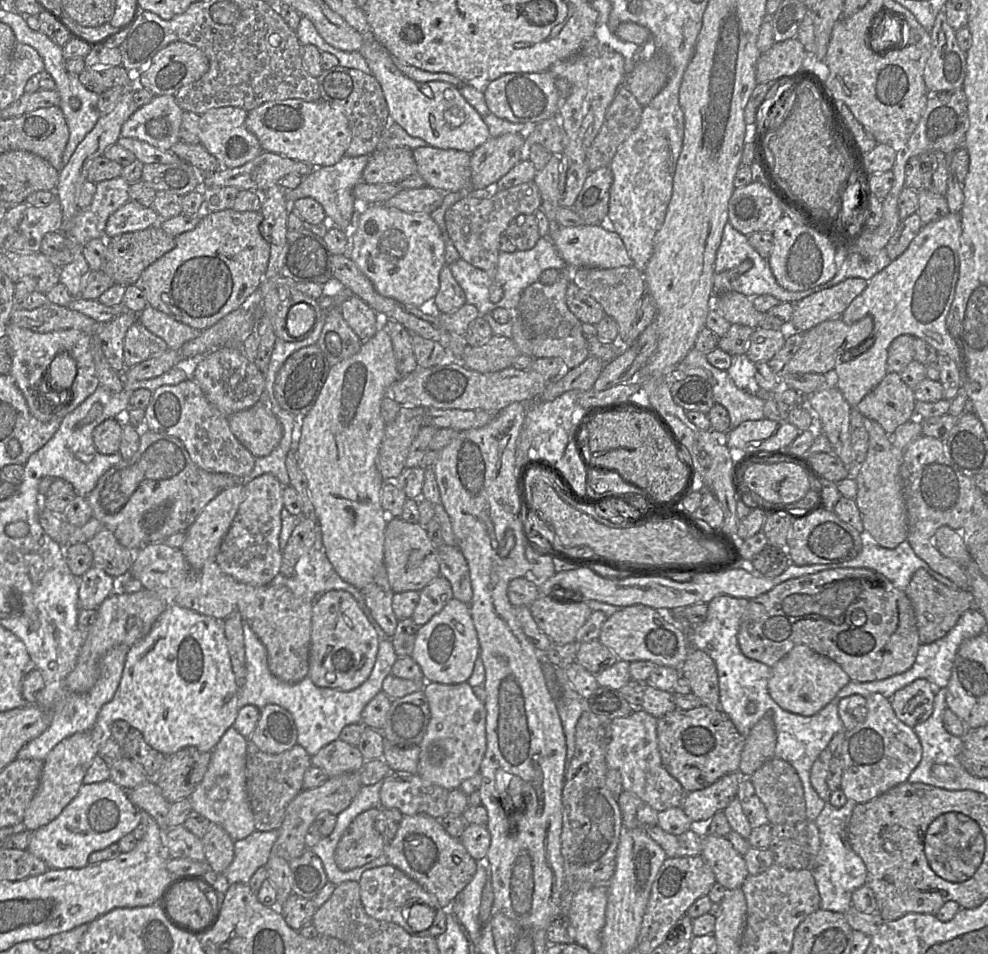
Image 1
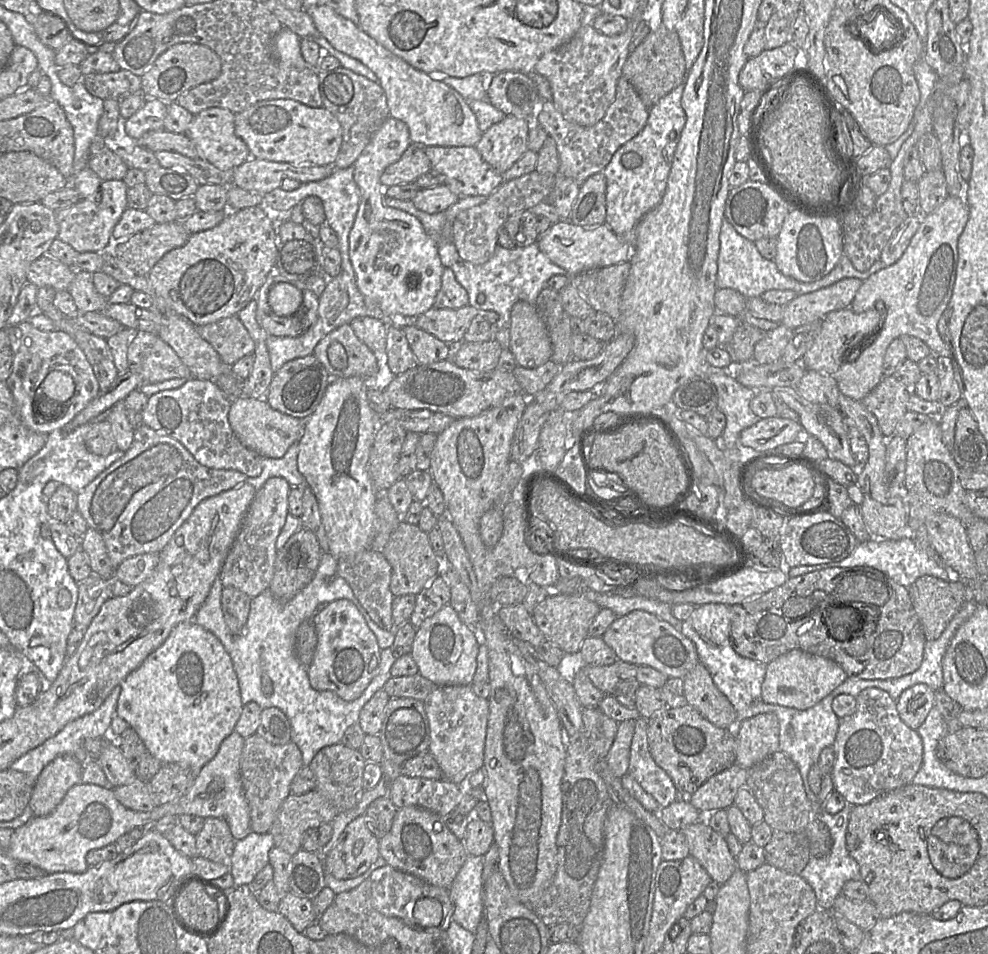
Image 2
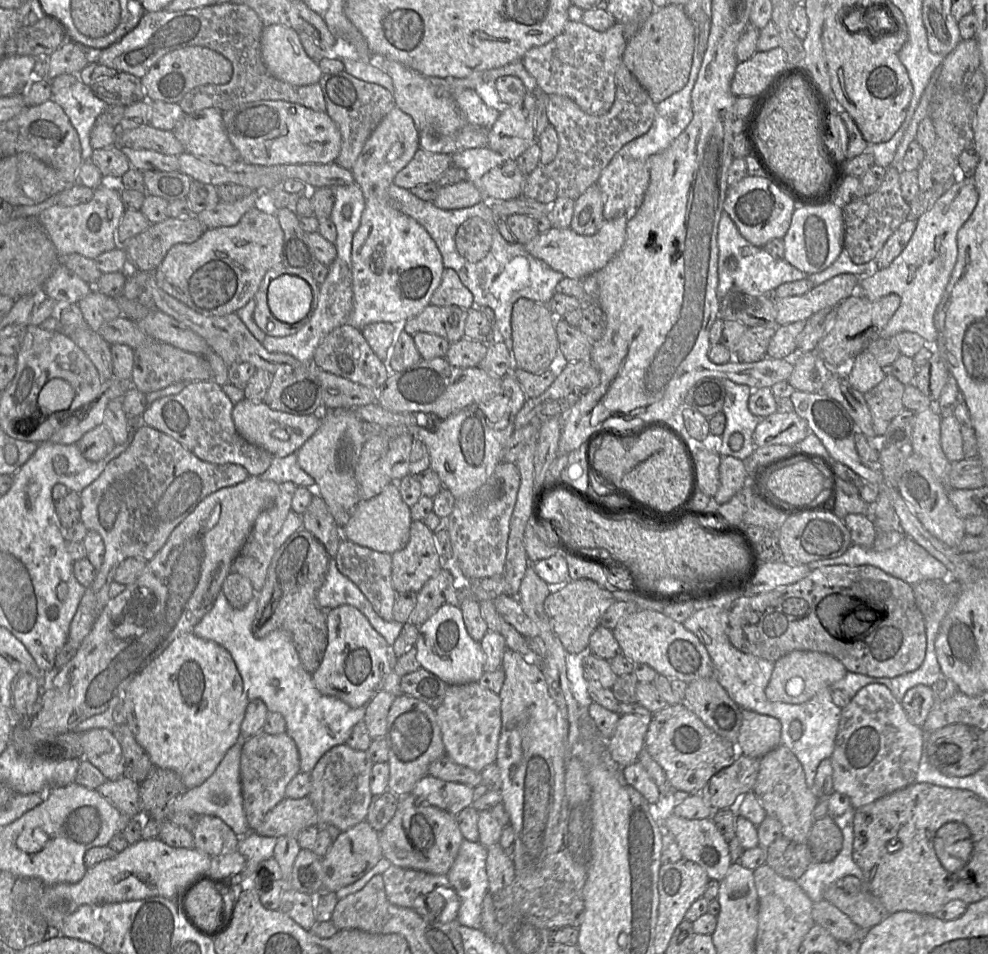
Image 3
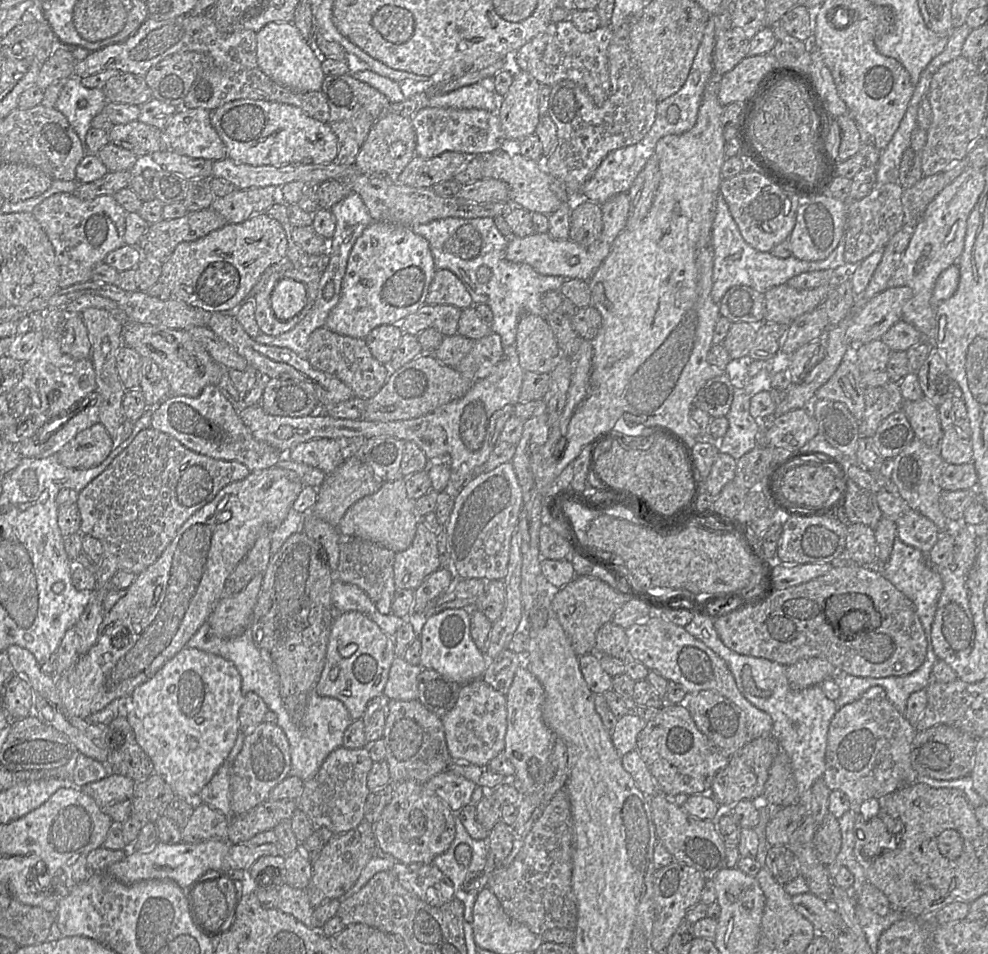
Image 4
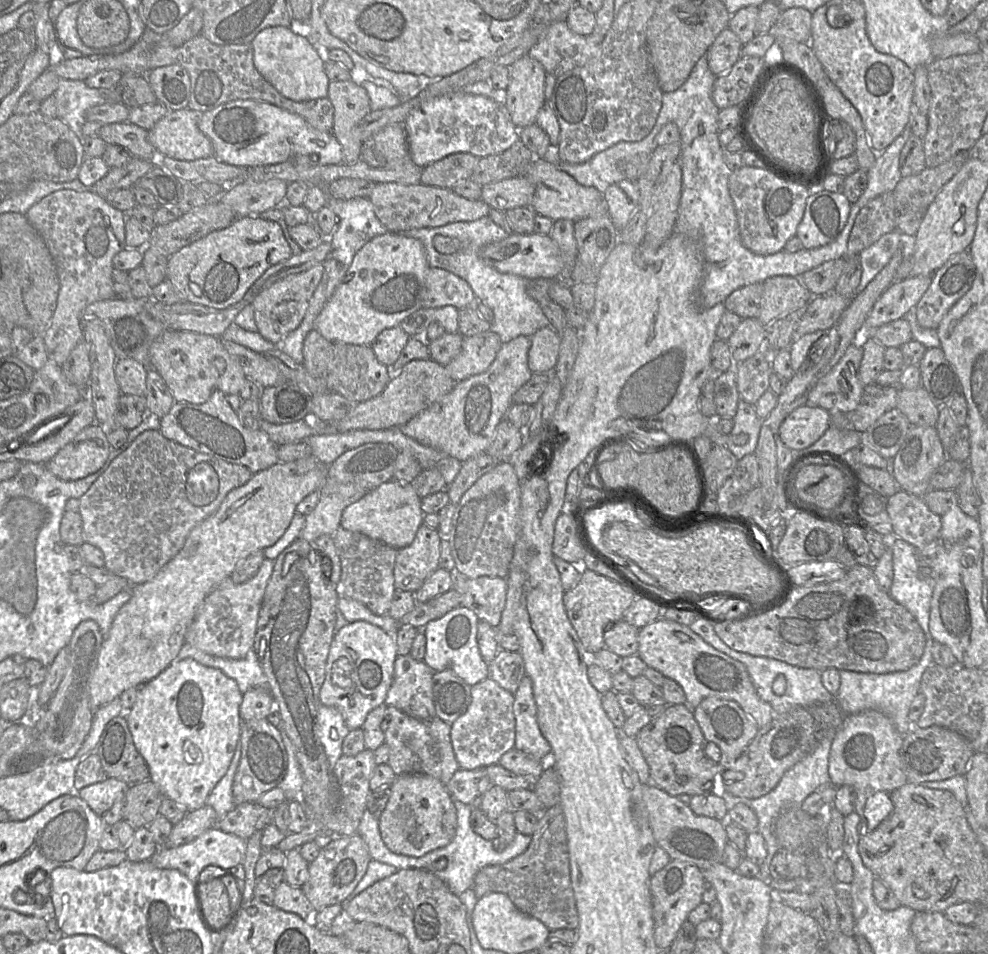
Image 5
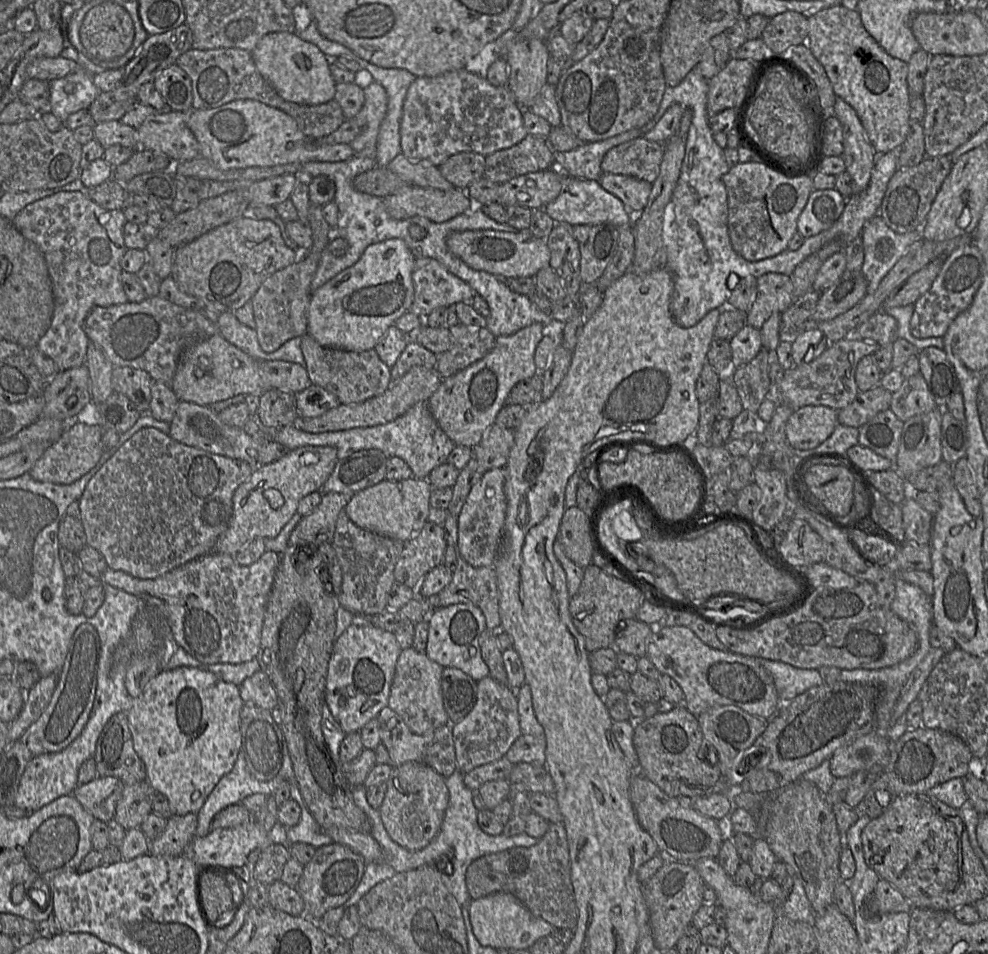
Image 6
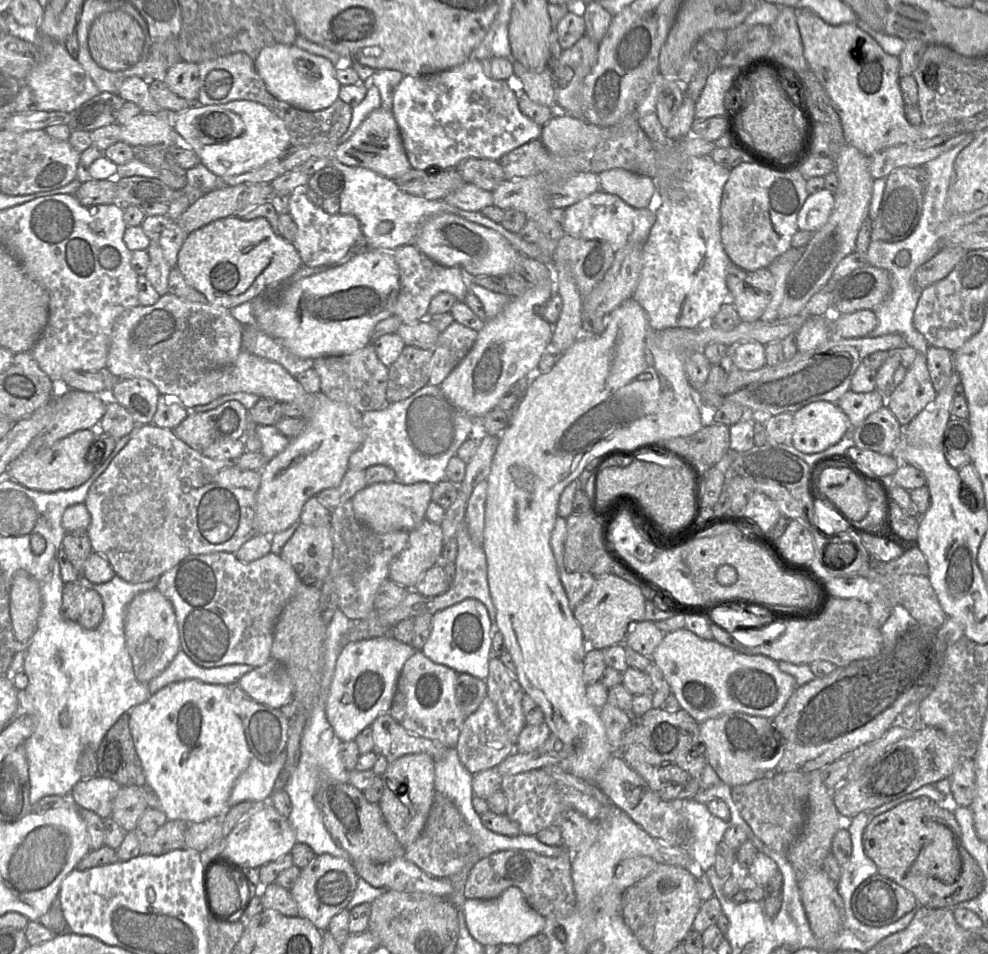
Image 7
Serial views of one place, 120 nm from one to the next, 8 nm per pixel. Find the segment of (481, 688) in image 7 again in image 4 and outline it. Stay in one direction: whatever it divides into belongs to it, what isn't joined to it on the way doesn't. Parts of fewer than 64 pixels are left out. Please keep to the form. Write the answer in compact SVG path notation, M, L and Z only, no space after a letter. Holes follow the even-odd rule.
M423 669L417 677L417 700L442 718L455 706L461 686L434 670Z

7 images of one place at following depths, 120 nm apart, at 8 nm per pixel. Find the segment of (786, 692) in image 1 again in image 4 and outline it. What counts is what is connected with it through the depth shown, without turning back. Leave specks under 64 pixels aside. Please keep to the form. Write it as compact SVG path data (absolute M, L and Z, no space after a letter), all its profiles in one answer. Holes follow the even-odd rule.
M817 657L804 658L786 667L786 676L792 689L803 690L820 684L837 672L827 660Z

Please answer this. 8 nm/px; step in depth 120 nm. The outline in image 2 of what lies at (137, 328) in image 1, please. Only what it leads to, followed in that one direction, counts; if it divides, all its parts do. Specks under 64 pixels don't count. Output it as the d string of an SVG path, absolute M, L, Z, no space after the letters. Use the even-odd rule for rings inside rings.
M134 332L127 349L129 370L140 375L142 384L175 378L192 378L189 368L156 333Z

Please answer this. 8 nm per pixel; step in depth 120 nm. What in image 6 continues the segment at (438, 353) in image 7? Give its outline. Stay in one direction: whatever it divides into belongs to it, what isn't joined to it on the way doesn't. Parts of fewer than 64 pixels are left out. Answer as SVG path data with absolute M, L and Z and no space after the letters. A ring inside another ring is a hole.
M459 322L450 327L449 331L451 346L437 355L434 367L442 379L484 358L496 341L496 337L486 327L468 327Z

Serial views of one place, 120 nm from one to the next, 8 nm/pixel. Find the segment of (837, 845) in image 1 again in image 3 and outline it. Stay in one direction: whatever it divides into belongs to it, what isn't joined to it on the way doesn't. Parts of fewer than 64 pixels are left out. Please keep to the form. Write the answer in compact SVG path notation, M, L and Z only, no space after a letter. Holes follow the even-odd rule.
M849 808L844 814L834 817L843 836L842 848L837 857L830 862L813 861L805 873L796 880L813 903L821 901L825 888L839 884L844 876L852 875L862 880L862 871L852 856L854 811L855 809Z

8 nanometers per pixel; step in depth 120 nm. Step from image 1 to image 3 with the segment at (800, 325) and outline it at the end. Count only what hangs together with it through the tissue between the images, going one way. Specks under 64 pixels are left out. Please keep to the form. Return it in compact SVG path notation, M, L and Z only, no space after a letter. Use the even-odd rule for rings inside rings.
M839 274L803 295L774 298L777 326L806 321L826 307L836 307L857 291L859 280L854 274Z

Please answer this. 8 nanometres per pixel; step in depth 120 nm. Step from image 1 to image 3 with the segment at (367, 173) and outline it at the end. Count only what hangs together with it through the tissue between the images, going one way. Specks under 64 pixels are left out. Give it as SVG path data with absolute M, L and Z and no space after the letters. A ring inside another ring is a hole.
M419 148L411 161L396 174L393 183L407 190L419 184L436 183L441 174L452 165L451 155Z

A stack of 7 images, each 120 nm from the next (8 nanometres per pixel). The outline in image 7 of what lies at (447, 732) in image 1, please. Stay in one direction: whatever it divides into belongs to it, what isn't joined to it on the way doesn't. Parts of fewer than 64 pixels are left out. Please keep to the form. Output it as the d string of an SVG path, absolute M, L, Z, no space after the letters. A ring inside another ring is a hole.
M488 696L478 709L464 720L455 749L462 765L473 775L496 767L514 752L514 741L501 722L494 702Z

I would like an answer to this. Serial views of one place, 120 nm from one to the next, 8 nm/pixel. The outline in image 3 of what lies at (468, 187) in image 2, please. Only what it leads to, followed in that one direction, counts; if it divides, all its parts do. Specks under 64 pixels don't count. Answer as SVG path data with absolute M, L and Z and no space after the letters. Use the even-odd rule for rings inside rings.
M487 146L462 150L451 157L452 166L466 172L466 180L476 186L484 200L507 201L521 197L526 175L518 167L516 160L506 158Z

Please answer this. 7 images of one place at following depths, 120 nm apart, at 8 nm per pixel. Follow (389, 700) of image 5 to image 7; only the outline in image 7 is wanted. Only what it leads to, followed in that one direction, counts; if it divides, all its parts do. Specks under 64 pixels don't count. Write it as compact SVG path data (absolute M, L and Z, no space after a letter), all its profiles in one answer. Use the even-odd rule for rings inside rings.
M415 650L400 673L390 715L410 733L455 748L466 719L456 700L457 677L455 670L433 662L421 650Z

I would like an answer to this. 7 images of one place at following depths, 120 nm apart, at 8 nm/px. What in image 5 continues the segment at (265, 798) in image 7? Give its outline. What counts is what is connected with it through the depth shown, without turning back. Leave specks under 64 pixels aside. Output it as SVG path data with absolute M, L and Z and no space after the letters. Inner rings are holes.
M239 739L227 772L212 789L208 795L208 798L206 799L206 805L215 810L218 821L236 806L232 795L232 784L234 775L239 765L241 749L242 747Z

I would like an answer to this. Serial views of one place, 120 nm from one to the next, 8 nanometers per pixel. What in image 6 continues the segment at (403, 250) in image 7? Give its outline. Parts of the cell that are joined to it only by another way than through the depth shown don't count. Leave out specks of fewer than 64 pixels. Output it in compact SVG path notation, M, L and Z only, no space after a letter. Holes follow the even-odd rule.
M418 258L412 273L414 301L410 312L426 317L438 307L471 303L474 290L437 260Z

